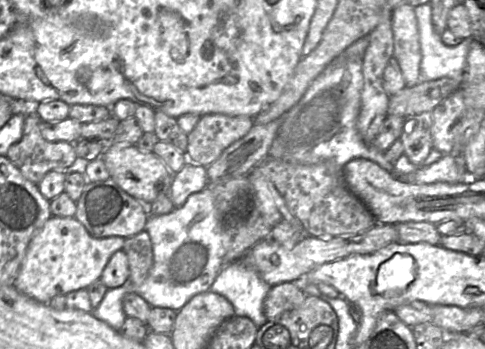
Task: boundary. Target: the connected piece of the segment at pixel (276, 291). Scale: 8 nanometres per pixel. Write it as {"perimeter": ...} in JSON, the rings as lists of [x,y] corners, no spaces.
{"perimeter":[[[285,282],[271,286],[264,300],[264,314],[268,320],[279,318],[284,312],[299,308],[306,294],[297,283]]]}

